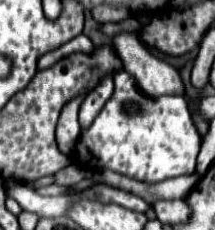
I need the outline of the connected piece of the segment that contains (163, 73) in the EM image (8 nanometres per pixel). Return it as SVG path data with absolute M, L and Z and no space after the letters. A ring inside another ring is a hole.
M123 32L114 36L116 50L122 58L124 70L138 78L138 84L146 94L182 94L184 84L174 66L163 58L149 53L141 45L134 32Z

